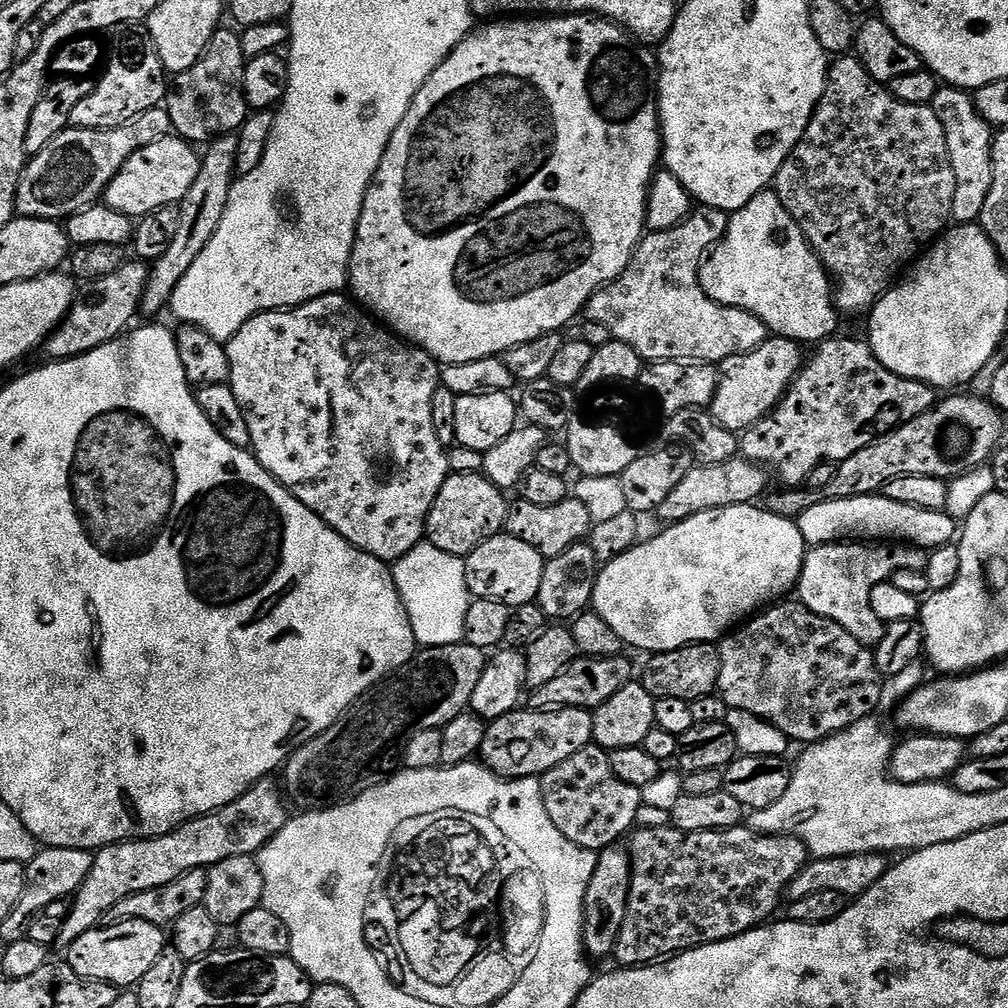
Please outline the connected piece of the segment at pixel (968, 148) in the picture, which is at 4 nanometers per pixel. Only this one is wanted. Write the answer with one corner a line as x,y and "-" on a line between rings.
941,86
934,94
930,106
934,114
938,114
942,130
946,130
946,146
950,154
950,166
954,170
952,220
956,224
977,223
982,214
982,205
986,202
986,194
990,194
990,150
994,129
985,122
982,114
978,114
975,99
963,88

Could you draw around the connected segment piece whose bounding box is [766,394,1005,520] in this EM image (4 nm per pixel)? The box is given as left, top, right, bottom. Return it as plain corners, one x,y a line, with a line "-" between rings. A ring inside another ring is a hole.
960,394
949,395
952,396
949,400
941,399
930,410
926,410
926,414
918,414
918,418
906,422
901,428
887,432
885,436
879,436
872,444
862,446
862,450
850,454
850,458
839,461
834,478
822,491
819,488
804,486
784,486
779,489
781,492
769,491
766,496
768,511
787,520
796,520
803,512
810,510
810,506
814,506
824,499
841,500
842,498
870,496
879,493
884,485
890,483
894,478
929,476
930,478
950,481
955,476
961,476
970,470
987,465
992,459
992,453
1001,447
1000,435
1004,432
1005,417
1000,409
995,408
992,401
987,398
979,400
976,396
956,395

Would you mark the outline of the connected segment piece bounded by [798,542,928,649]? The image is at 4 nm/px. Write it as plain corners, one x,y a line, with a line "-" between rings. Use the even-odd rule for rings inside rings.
888,542
817,544
807,549
800,571
798,600
814,614
838,622
838,626
842,626
846,634
854,634
858,642
875,649
876,644
882,642
886,625
870,606
870,590
891,581
894,570
923,570
927,564
928,552
915,546
893,546

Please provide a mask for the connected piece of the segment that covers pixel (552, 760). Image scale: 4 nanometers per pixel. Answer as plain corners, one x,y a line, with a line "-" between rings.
586,708
555,710
517,710
491,721
485,727
478,753
485,768
506,780
527,776
541,777
546,770
558,766
570,754
578,754
582,746
593,743
592,712

